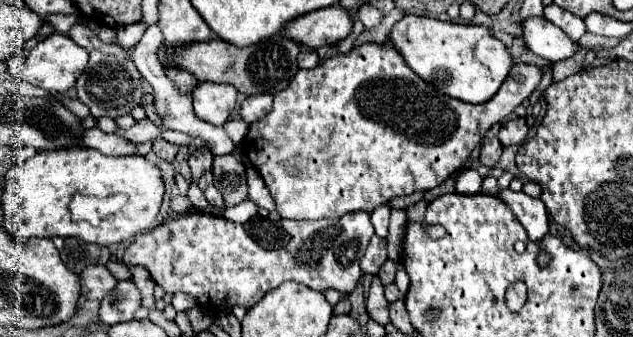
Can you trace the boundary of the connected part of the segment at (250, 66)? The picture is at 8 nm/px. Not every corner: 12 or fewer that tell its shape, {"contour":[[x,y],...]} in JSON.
{"contour":[[281,34],[247,48],[219,38],[159,48],[161,60],[245,96],[275,94],[299,70]]}

